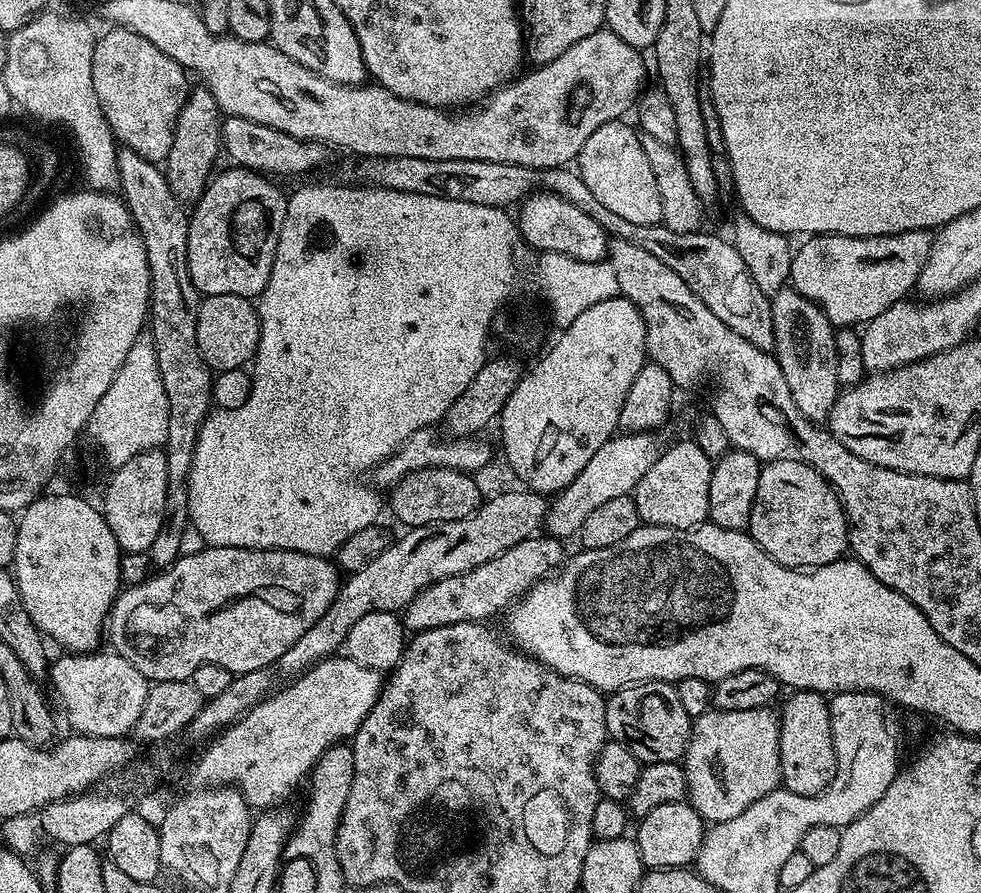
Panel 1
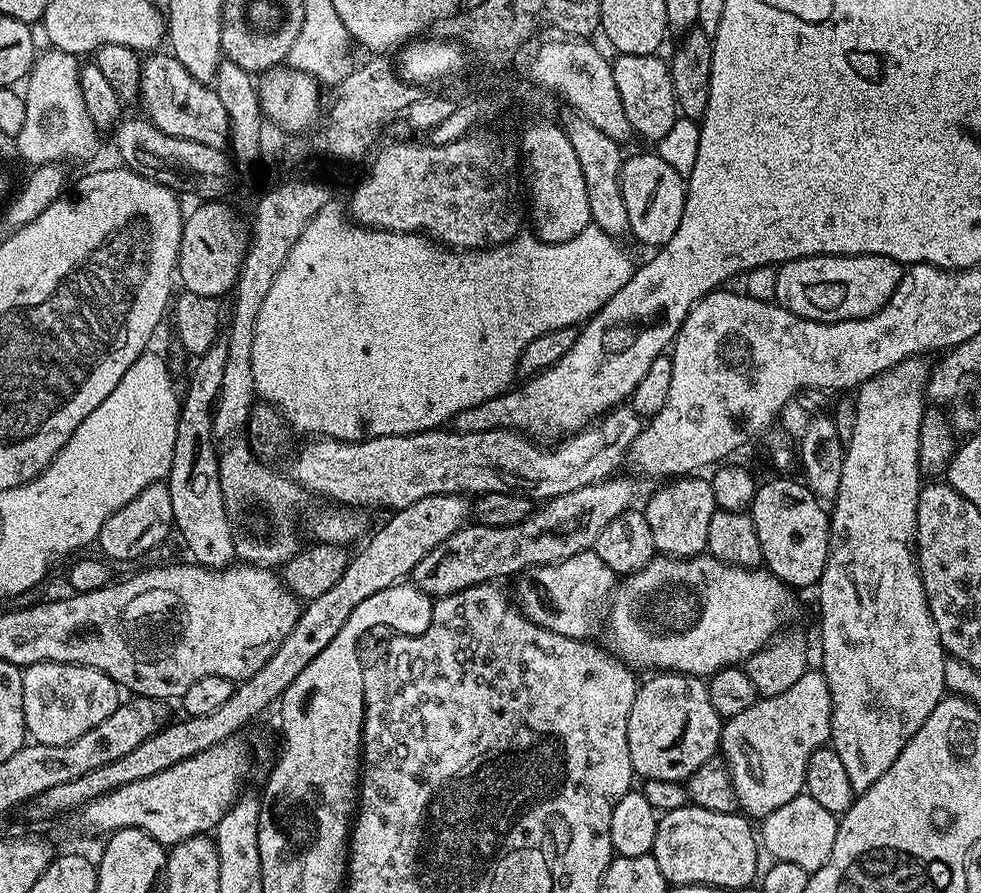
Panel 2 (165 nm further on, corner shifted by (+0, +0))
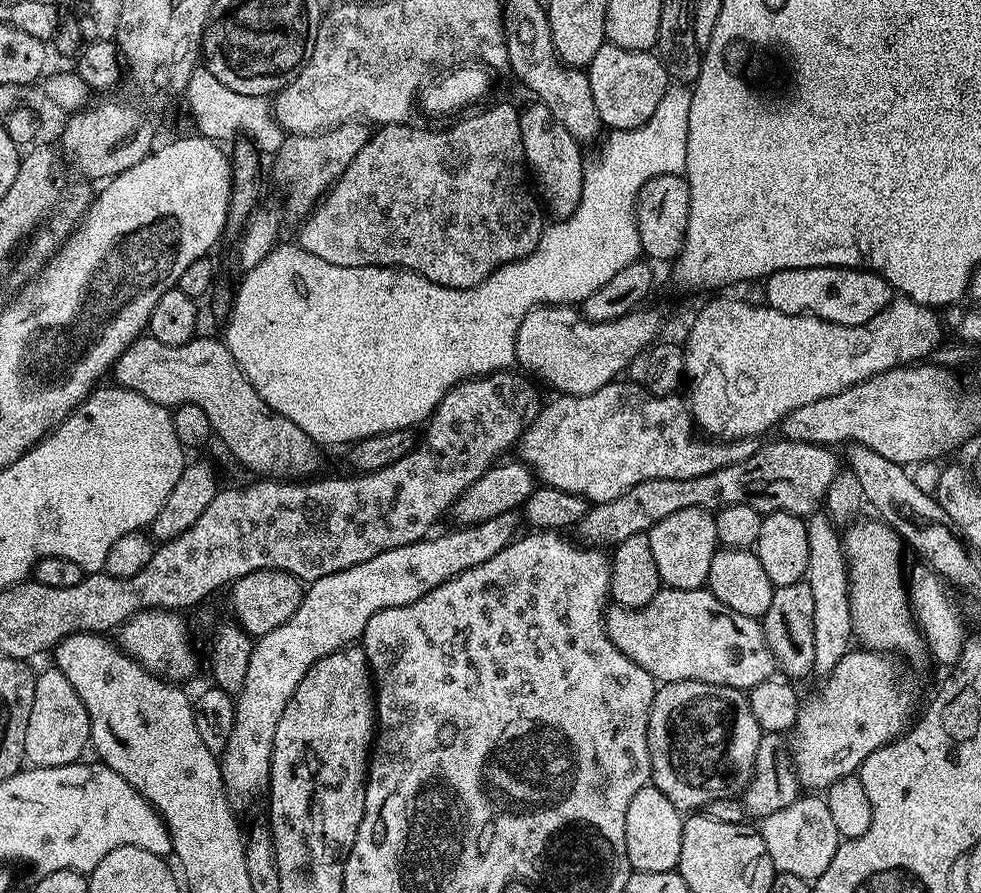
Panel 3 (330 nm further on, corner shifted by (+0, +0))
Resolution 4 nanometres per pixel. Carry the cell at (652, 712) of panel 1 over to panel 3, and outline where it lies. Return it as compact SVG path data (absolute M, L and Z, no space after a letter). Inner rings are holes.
M697 680L661 683L654 694L654 702L650 706L650 718L648 719L648 745L650 746L650 762L652 763L651 787L662 790L662 794L666 794L666 798L670 798L670 802L674 802L674 806L681 810L687 810L687 808L692 808L688 810L702 810L707 807L707 804L714 802L714 798L739 797L752 777L761 735L762 729L758 724L758 718L754 716L754 710L750 710L750 702L741 689L730 686L714 686Z

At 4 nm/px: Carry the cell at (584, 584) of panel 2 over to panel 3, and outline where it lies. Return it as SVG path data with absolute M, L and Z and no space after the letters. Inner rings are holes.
M662 586L649 604L641 608L609 607L606 623L608 636L614 644L657 682L669 684L679 680L697 680L714 686L750 690L777 671L776 659L764 637L761 621L754 616L738 614L738 610L730 610L726 602L714 598L707 586L690 590Z

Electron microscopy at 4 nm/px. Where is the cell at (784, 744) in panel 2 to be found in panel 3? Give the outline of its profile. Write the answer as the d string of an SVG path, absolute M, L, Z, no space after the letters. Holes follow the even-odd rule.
M863 646L857 647L855 650L849 650L842 658L842 662L838 662L838 666L834 666L832 673L829 674L829 676L823 677L821 684L824 685L820 688L820 696L812 696L809 700L807 697L807 699L801 703L800 713L796 718L796 723L793 724L790 729L790 763L796 770L797 780L800 781L805 789L827 790L834 782L838 782L838 778L853 775L853 773L859 769L863 760L870 754L874 754L874 750L878 750L882 745L888 744L891 740L897 740L899 736L904 735L904 733L908 731L918 712L918 708L916 710L916 703L920 700L920 680L900 660L903 659L901 659L899 655L890 652L877 652Z

